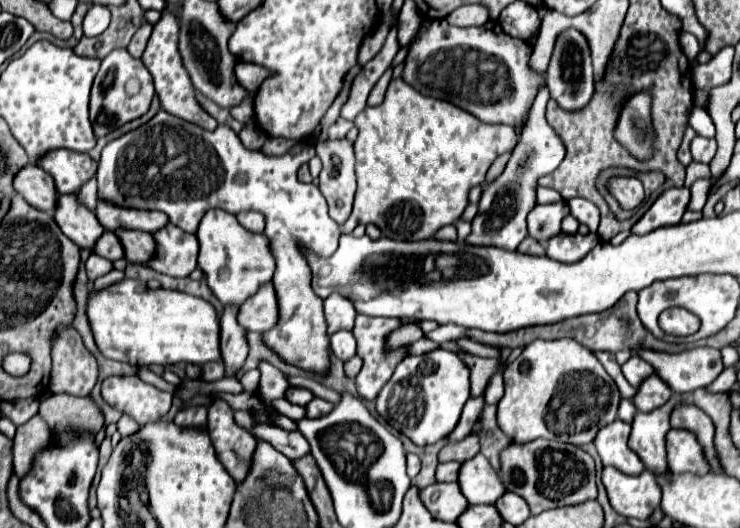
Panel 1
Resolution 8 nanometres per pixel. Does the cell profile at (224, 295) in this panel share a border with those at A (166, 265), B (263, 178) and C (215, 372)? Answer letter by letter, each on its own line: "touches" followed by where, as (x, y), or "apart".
A: touches (198, 249)
B: touches (273, 254)
C: apart

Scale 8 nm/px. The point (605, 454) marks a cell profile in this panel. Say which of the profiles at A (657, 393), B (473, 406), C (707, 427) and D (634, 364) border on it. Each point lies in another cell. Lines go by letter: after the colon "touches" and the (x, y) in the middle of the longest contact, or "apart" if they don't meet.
A: apart
B: apart
C: apart
D: apart

